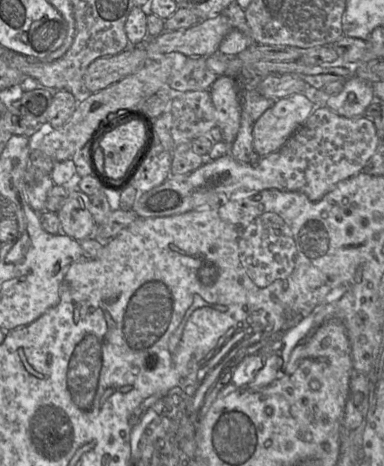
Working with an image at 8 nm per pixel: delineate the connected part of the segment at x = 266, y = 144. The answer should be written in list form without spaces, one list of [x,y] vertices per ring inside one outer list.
[[[304,93],[276,100],[253,124],[254,151],[264,157],[279,150],[314,109]]]

